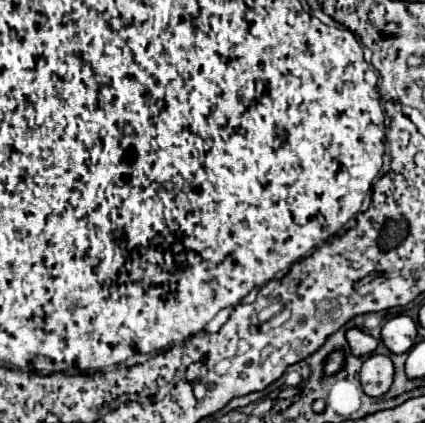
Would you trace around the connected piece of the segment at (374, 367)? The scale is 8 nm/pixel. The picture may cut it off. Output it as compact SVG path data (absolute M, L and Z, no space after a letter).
M371 355L361 367L363 391L371 397L379 397L389 391L393 381L393 363L385 355Z

